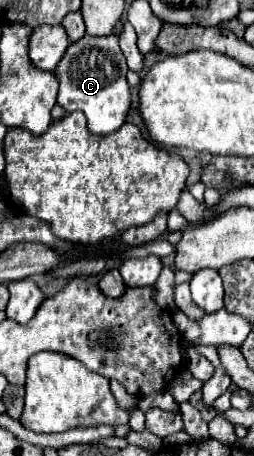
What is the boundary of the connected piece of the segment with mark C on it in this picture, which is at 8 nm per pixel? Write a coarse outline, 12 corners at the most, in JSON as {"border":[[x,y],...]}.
{"border":[[84,36],[54,74],[66,112],[98,136],[130,110],[116,36]]}

